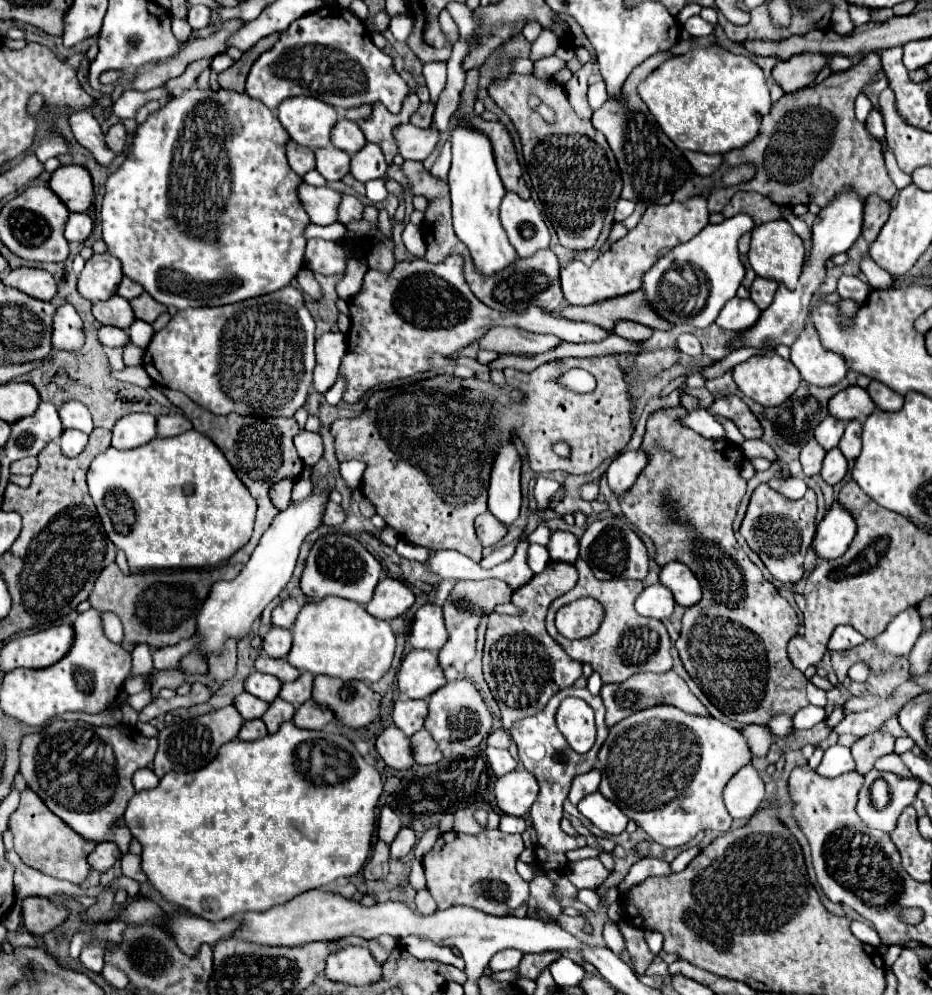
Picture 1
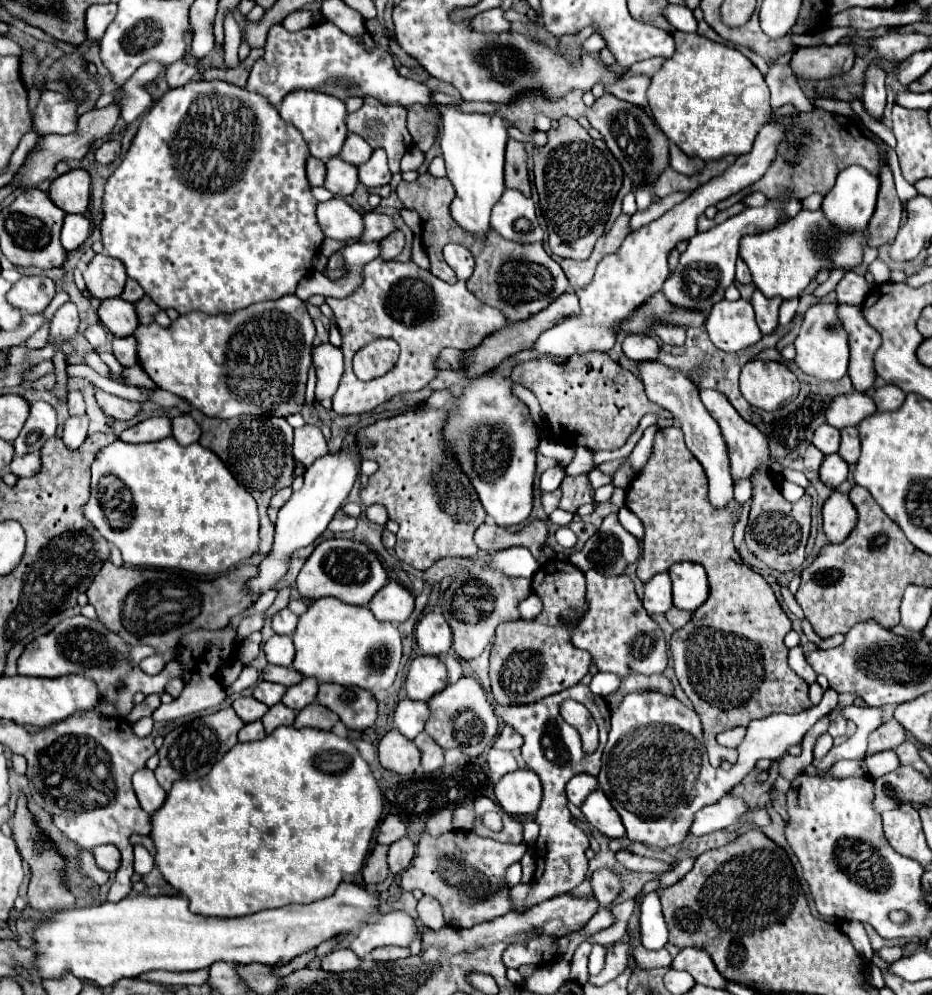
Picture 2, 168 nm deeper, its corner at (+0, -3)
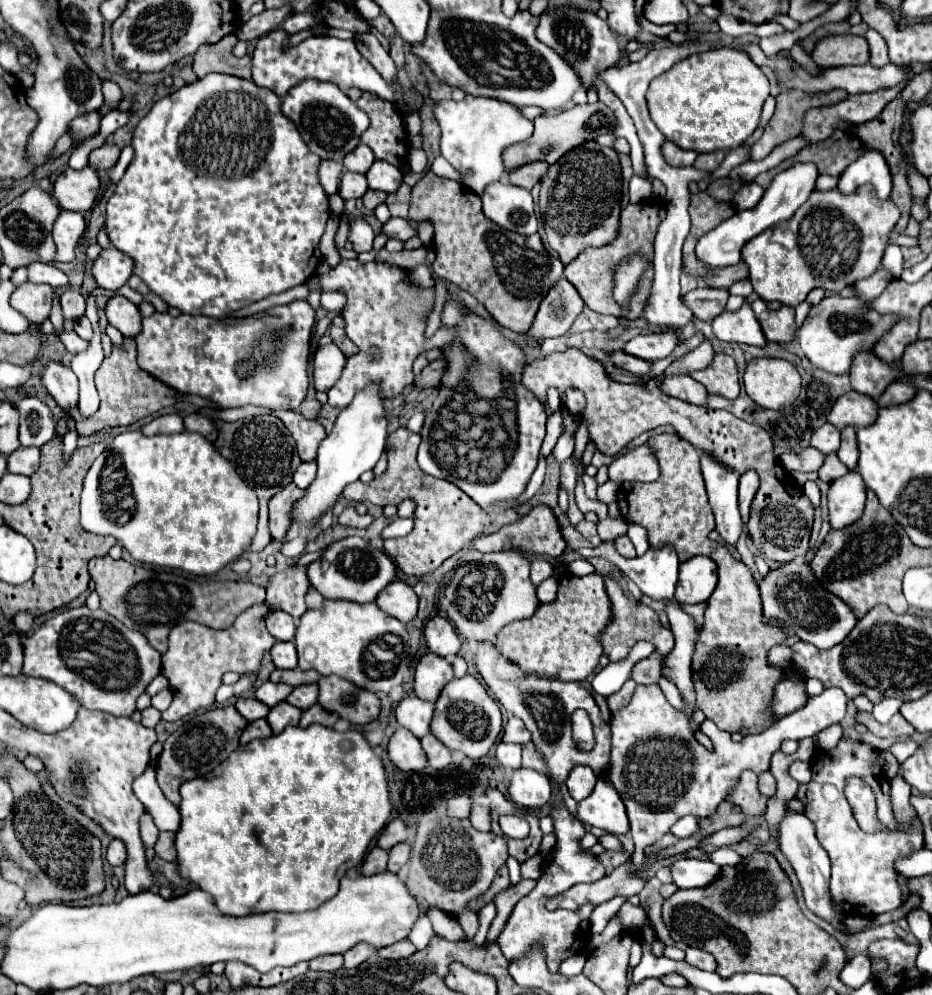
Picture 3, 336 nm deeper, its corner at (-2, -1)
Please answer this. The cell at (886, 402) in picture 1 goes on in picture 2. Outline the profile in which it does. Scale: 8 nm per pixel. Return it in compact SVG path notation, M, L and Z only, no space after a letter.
M885 385L885 387L879 387L875 391L873 401L877 405L877 411L895 411L903 405L905 393L895 385Z

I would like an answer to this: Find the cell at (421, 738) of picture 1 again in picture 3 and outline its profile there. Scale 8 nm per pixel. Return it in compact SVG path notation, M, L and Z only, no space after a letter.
M433 733L421 737L421 745L423 745L423 749L427 753L427 761L433 769L445 769L451 763L449 749Z

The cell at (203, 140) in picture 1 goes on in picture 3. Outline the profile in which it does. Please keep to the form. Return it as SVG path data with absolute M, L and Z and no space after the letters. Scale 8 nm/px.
M211 73L159 99L135 127L133 149L135 157L107 201L105 227L113 247L117 247L121 253L133 259L133 273L141 277L151 289L151 293L159 295L167 305L177 307L181 313L189 315L207 315L215 319L225 319L231 313L255 301L261 301L273 293L283 293L295 285L303 285L315 275L317 267L323 261L323 255L319 251L319 239L331 215L327 207L327 195L317 179L317 165L321 159L309 151L309 147L297 133L293 121L281 113L281 101L273 91L257 87L253 81L247 79Z

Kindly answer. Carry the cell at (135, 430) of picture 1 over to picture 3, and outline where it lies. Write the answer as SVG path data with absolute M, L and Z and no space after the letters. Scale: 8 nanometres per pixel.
M161 415L141 427L143 435L171 435L183 431L183 419L179 415Z

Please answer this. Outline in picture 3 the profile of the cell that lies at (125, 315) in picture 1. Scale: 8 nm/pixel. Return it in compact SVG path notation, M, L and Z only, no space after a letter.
M115 295L105 305L105 315L109 323L123 333L123 337L135 337L141 333L141 313L123 295Z

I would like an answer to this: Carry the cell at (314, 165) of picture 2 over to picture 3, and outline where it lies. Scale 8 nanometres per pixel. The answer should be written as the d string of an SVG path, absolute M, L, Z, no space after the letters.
M321 161L321 165L319 165L319 181L321 181L321 187L323 187L323 191L325 191L327 195L337 193L343 171L345 171L345 169L343 169L341 163Z

